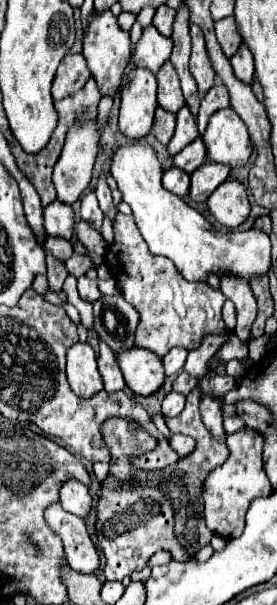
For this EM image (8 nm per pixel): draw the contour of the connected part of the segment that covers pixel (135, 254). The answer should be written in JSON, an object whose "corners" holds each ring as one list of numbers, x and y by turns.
{"corners":[[118,213,114,219,114,241,105,254,105,263,118,275,124,299,134,305,140,315,138,329,134,333,136,345,154,351,158,357,166,355,174,347,196,349,202,343,202,337,210,333,226,335,226,341,214,353,218,361,214,373,226,375,226,363,230,359,244,359,248,355,248,345,242,343,234,331,228,331,222,321,222,305,226,297,220,289,212,289,208,283,190,283,186,281,166,257,156,257,148,251,146,241,142,239,132,217]]}

